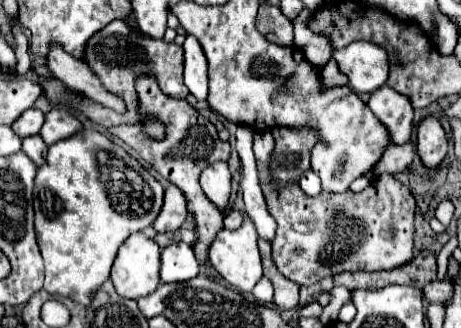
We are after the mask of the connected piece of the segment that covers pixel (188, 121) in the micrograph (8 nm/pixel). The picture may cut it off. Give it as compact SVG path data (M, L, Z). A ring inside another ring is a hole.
M141 74L135 82L137 86L137 96L139 96L139 114L143 114L147 120L159 120L165 126L165 138L163 140L153 140L145 134L145 122L137 120L135 124L121 124L117 128L111 128L111 134L119 136L123 142L127 142L147 164L151 164L163 178L173 182L187 198L189 212L197 220L197 230L199 230L199 240L193 246L197 260L205 266L205 274L211 274L213 268L207 262L207 248L209 242L217 236L217 232L223 228L223 214L217 210L205 192L199 186L199 174L205 166L217 162L217 160L227 160L229 158L229 142L219 140L217 128L213 126L211 120L203 118L187 100L175 100L171 96L165 96L159 90L159 84L155 76L151 74Z

